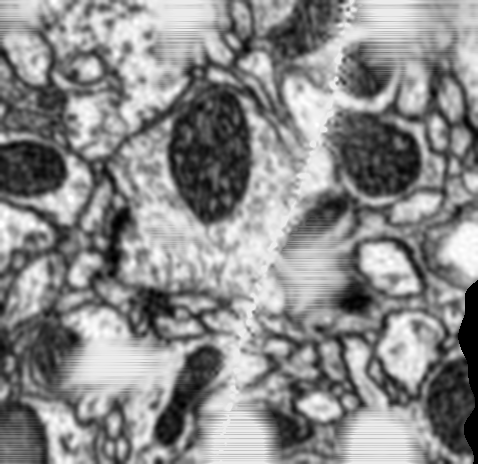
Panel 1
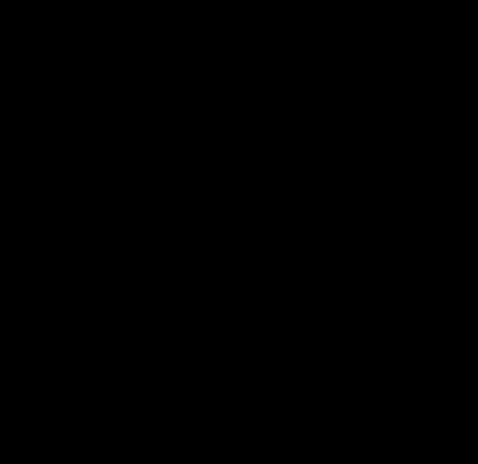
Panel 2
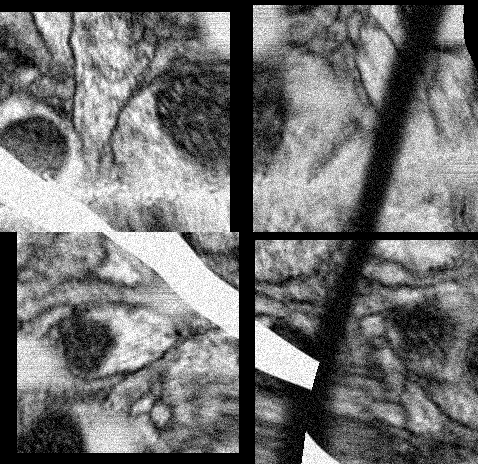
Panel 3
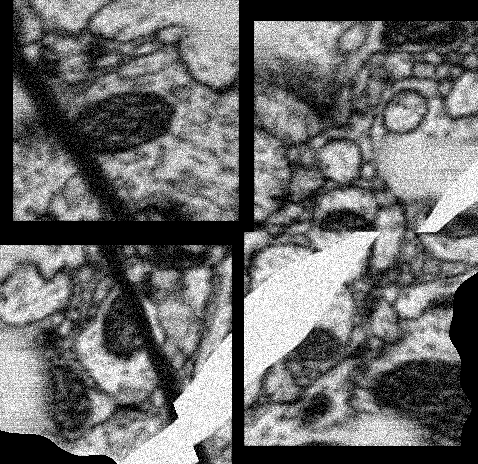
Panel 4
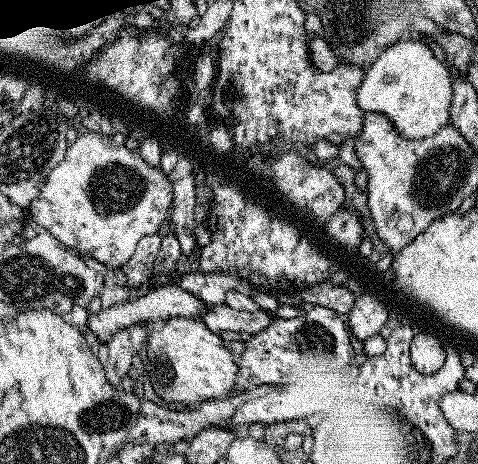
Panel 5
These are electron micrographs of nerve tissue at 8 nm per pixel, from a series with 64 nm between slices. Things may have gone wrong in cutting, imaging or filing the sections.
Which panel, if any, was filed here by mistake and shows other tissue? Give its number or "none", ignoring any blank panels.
none

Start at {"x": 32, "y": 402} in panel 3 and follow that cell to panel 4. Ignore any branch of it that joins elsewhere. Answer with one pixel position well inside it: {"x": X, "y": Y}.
{"x": 363, "y": 400}

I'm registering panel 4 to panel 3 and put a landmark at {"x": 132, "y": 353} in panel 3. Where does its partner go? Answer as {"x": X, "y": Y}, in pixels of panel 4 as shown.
{"x": 336, "y": 308}

